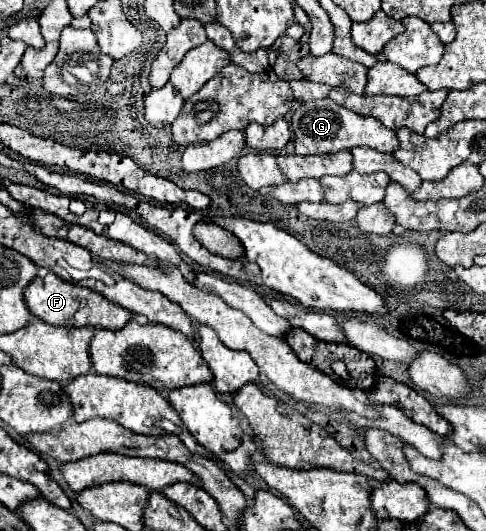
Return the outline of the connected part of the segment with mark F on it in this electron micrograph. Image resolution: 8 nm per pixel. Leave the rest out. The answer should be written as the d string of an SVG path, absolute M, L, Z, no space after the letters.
M47 273L43 279L35 277L27 289L25 289L25 303L29 307L29 311L43 319L45 323L51 325L63 325L63 327L85 327L85 325L93 325L93 327L101 327L101 329L111 329L117 331L121 329L129 319L133 319L133 313L111 303L109 299L105 299L101 293L73 285L69 281L63 281L61 277L57 277L55 273Z

